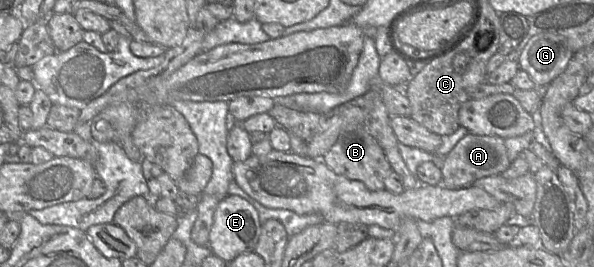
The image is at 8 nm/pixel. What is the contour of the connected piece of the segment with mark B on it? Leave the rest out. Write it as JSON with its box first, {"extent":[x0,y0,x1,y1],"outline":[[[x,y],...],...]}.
{"extent":[321,126,393,190],"outline":[[[364,126],[341,133],[321,160],[335,173],[362,182],[369,190],[385,190],[384,181],[393,170],[383,149]]]}

